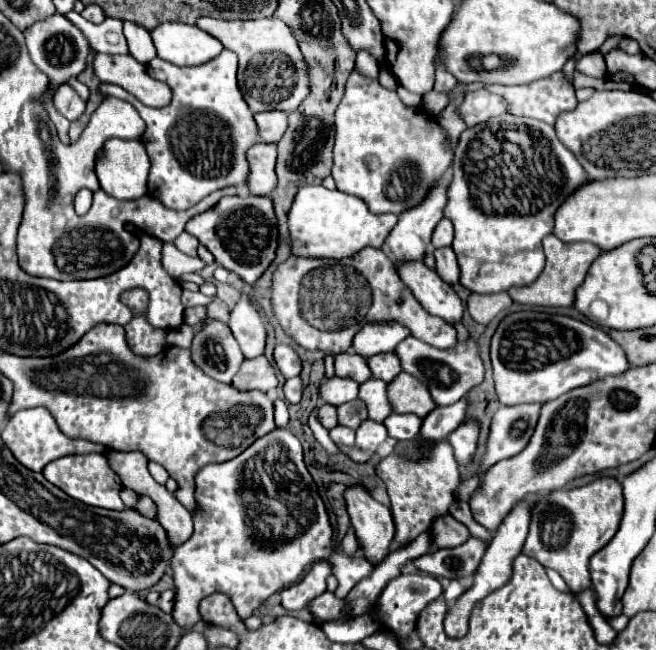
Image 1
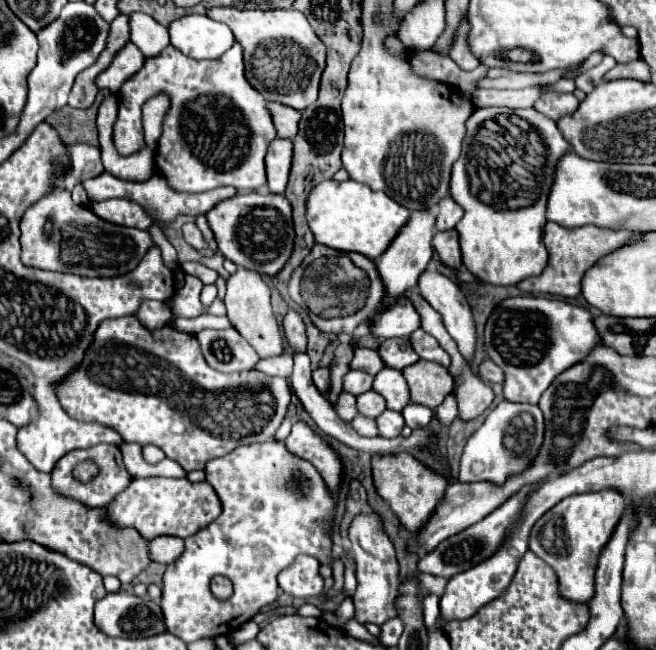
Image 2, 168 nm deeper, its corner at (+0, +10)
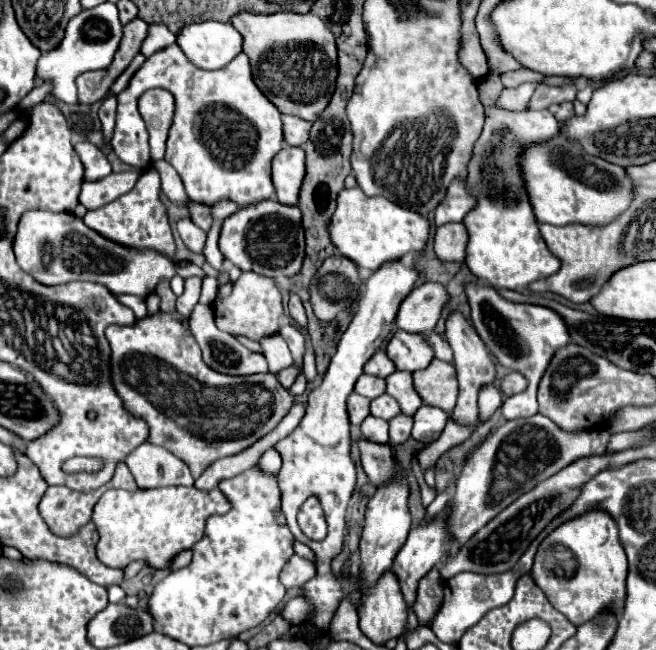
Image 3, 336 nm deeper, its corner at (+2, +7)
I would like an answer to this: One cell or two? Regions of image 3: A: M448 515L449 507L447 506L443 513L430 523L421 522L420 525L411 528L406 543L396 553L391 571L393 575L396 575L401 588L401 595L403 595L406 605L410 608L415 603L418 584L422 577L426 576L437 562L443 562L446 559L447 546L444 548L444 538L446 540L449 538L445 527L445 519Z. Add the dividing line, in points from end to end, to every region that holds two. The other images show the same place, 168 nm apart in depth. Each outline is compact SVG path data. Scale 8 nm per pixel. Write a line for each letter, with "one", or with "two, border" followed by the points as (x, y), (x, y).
A: one

